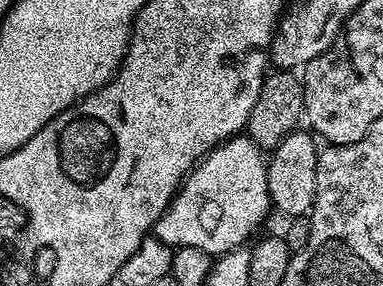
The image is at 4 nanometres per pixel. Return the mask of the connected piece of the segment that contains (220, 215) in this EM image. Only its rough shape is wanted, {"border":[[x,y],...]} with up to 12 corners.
{"border":[[226,139],[187,174],[153,237],[211,256],[271,213],[264,151]]}

